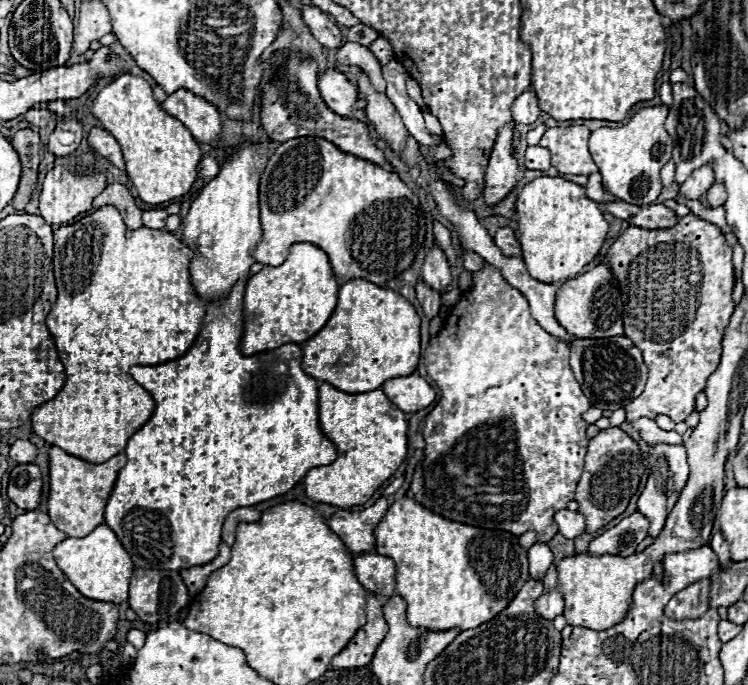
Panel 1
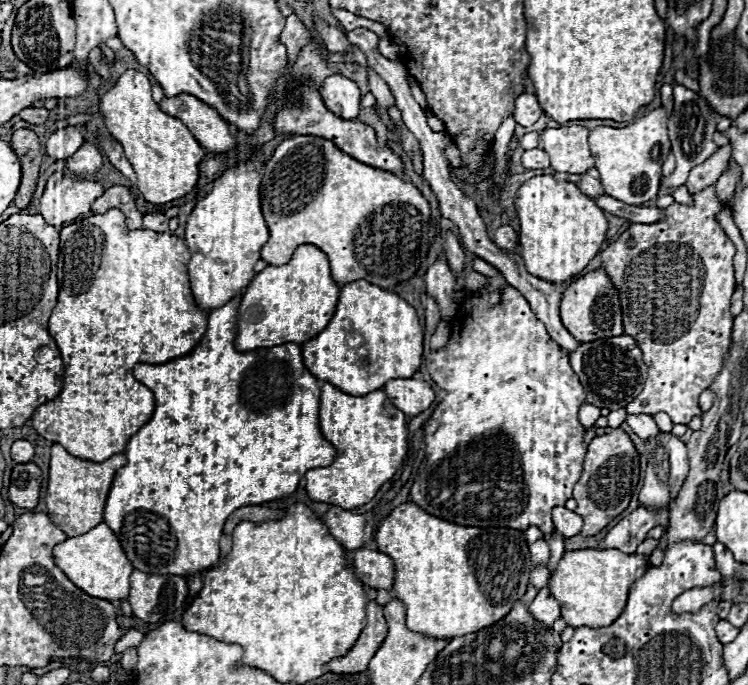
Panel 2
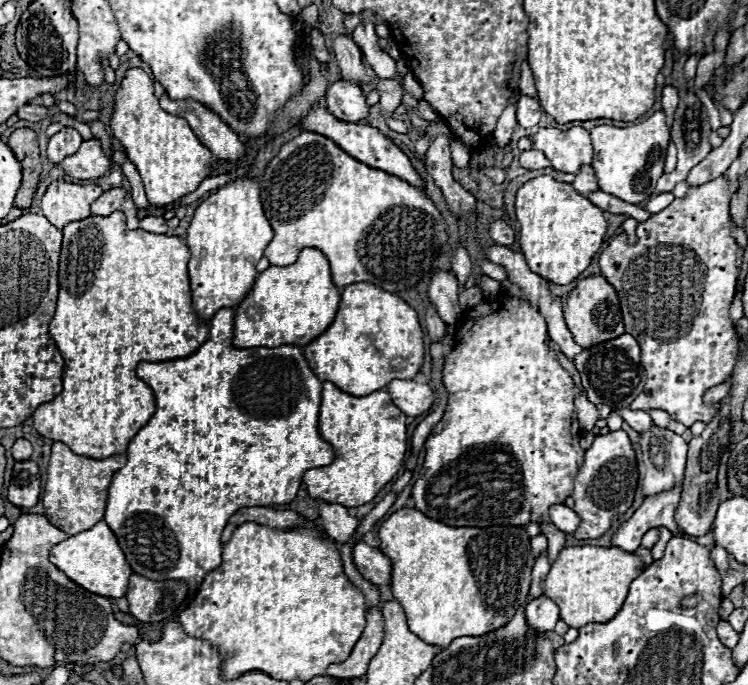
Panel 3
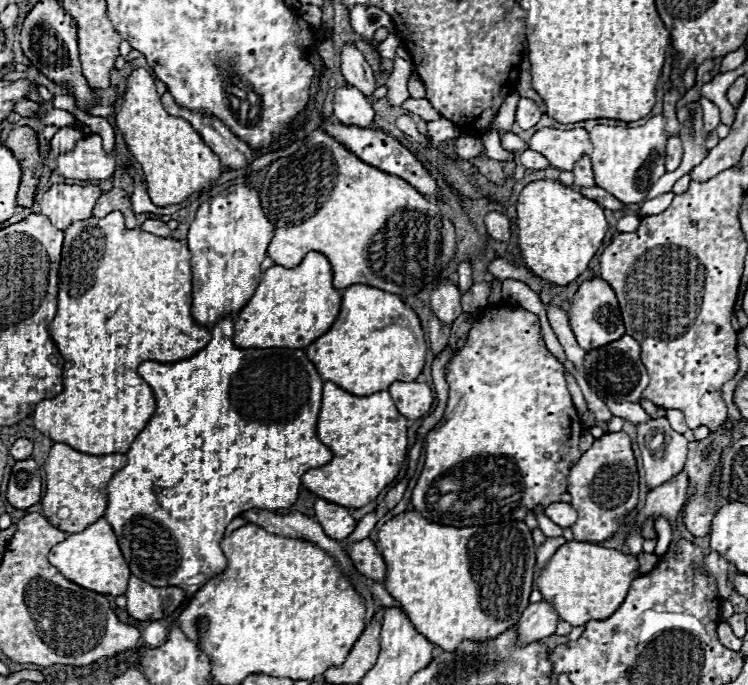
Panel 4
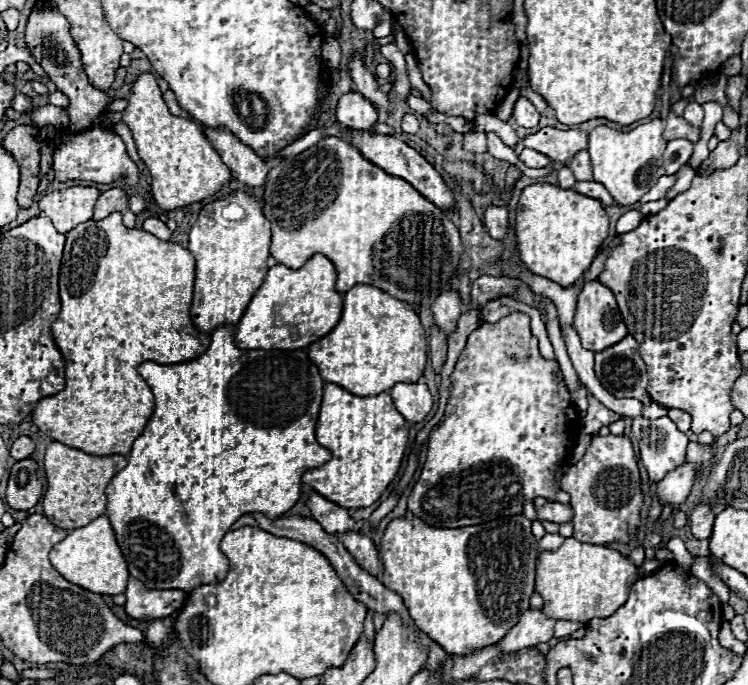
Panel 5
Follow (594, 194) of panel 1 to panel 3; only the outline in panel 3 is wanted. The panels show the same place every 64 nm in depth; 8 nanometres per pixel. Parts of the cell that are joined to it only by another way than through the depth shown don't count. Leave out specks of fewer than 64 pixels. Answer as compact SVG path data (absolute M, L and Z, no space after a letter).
M584 164L578 174L576 174L576 180L572 182L572 186L580 192L580 194L586 194L586 192L594 192L598 188L596 184L596 176L594 176L594 168L590 164Z

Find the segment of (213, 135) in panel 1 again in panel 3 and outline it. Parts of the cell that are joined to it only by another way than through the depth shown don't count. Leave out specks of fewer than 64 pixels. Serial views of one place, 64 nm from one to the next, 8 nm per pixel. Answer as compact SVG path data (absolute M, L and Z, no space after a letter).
M166 94L160 98L160 106L168 114L184 118L198 136L198 140L206 148L210 148L220 160L238 162L246 156L246 148L238 140L238 136L228 128L228 124L222 122L218 114L214 114L206 106L194 100L170 100Z

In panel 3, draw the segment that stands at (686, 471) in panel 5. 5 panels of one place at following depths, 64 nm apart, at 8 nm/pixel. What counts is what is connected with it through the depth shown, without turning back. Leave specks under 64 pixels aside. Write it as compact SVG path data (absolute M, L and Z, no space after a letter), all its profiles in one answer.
M676 484L670 490L646 496L644 504L634 512L634 516L616 530L616 534L612 536L612 544L622 548L624 552L636 552L640 548L642 536L650 528L658 526L666 526L676 536L678 526L674 522L674 512L680 504L680 494L682 494L682 484Z

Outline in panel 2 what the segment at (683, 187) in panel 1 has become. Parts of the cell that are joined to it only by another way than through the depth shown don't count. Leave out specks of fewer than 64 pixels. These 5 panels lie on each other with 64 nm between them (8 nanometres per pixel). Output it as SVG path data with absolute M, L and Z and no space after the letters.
M732 142L720 146L708 160L704 160L696 168L692 168L684 186L692 194L692 192L698 192L700 188L706 188L708 184L716 184L716 180L726 170L730 160L732 160Z

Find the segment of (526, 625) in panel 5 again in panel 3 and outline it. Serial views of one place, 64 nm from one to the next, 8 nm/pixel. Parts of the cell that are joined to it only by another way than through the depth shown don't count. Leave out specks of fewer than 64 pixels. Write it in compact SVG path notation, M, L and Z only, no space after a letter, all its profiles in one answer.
M540 596L526 606L524 616L528 628L532 628L536 634L546 634L552 632L558 622L558 606L546 596Z

